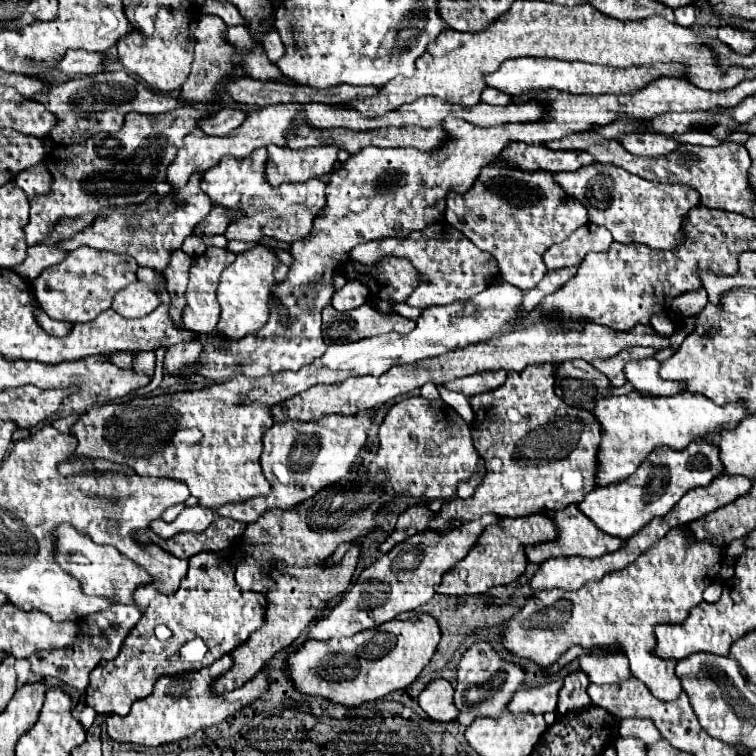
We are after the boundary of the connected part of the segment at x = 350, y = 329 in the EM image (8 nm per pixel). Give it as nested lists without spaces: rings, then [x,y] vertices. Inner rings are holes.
[[[331,304],[323,308],[323,334],[327,344],[359,340],[359,334],[355,334],[355,320],[349,312],[339,312]]]

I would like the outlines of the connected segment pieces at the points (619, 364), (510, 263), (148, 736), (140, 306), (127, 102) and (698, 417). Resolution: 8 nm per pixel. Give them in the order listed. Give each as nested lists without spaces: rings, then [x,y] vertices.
[[[619,352],[615,358],[607,358],[607,360],[593,360],[591,364],[603,372],[611,386],[623,386],[625,384],[625,376],[623,376],[623,366],[629,362],[629,352]]]
[[[493,162],[479,172],[467,194],[447,194],[445,222],[461,230],[477,248],[489,252],[503,268],[503,280],[529,290],[537,286],[547,268],[541,256],[547,248],[563,242],[579,226],[587,224],[587,208],[553,180],[551,172],[511,170],[507,162]]]
[[[225,654],[223,658],[215,660],[211,666],[187,674],[171,674],[167,678],[157,678],[155,690],[147,696],[135,702],[127,716],[111,714],[107,718],[107,732],[115,742],[129,742],[129,744],[141,744],[141,746],[159,746],[167,742],[177,742],[183,738],[189,738],[197,730],[221,724],[225,718],[237,714],[251,702],[255,702],[271,684],[267,668],[263,668],[251,682],[247,682],[243,688],[215,694],[213,684],[215,680],[233,668],[231,654]]]
[[[131,284],[113,300],[113,310],[123,318],[141,318],[159,306],[159,296],[153,288],[141,288],[141,284]]]
[[[123,70],[73,78],[59,86],[51,86],[47,94],[35,94],[33,100],[45,104],[45,108],[57,116],[57,126],[49,134],[49,138],[55,144],[71,144],[71,140],[79,142],[85,136],[91,136],[97,132],[115,134],[123,126],[123,116],[127,112],[135,110],[135,112],[143,112],[143,114],[155,114],[155,112],[175,110],[179,104],[179,100],[173,96],[151,92],[149,88],[145,88],[141,82],[133,80]]]
[[[637,390],[625,396],[607,396],[595,404],[595,416],[603,426],[603,440],[599,448],[599,474],[597,486],[619,482],[621,478],[631,476],[637,466],[651,454],[651,450],[659,446],[667,446],[673,450],[683,450],[693,440],[711,434],[711,430],[729,430],[735,428],[745,416],[747,408],[743,402],[727,402],[727,406],[719,406],[703,394],[683,392],[671,398],[665,396],[645,396]]]

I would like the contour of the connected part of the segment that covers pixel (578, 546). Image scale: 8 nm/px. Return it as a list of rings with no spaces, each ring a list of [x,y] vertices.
[[[567,506],[563,510],[555,510],[555,512],[545,512],[547,516],[555,518],[557,530],[559,530],[559,538],[553,542],[543,542],[543,544],[535,544],[535,546],[527,546],[527,558],[533,564],[543,564],[549,558],[559,558],[559,556],[583,556],[583,558],[601,558],[603,554],[615,552],[619,546],[623,546],[625,540],[621,538],[611,538],[609,534],[603,534],[603,530],[599,530],[577,506]]]

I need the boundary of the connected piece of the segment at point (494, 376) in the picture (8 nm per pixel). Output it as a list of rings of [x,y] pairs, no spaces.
[[[483,372],[467,376],[467,378],[457,378],[453,382],[447,382],[445,388],[453,392],[461,392],[467,398],[483,392],[491,392],[497,386],[501,386],[507,378],[507,372]]]

